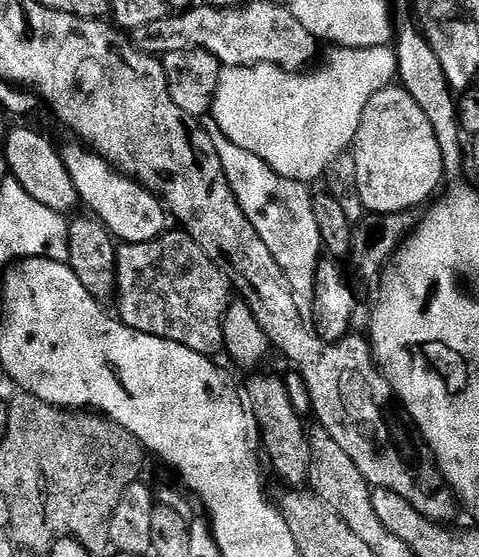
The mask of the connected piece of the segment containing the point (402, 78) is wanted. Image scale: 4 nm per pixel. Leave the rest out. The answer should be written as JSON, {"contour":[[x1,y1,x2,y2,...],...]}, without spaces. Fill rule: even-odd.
{"contour":[[413,28,403,31,402,34,400,31,395,38,395,49,397,52,397,78,400,85,411,96,411,100,415,100,415,104,419,104,419,108,423,108,423,116,427,116,427,120,431,120,431,128,435,128,435,140,439,140,445,169,453,172,457,161,461,158,457,145,463,139,459,133,458,107,455,103,454,91,450,89,443,68,422,33]]}

